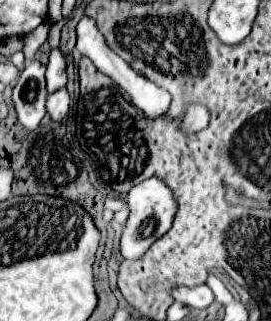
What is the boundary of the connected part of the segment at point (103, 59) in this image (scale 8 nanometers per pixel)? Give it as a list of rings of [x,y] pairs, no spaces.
[[[83,17],[83,19],[77,23],[77,49],[79,49],[81,55],[89,57],[89,59],[93,61],[93,65],[95,65],[101,73],[109,75],[109,77],[119,85],[119,89],[121,89],[125,95],[129,95],[129,99],[133,101],[133,105],[137,105],[147,117],[157,119],[157,117],[163,117],[163,115],[167,113],[167,107],[169,107],[169,103],[171,103],[171,95],[169,95],[167,91],[163,91],[161,87],[157,87],[155,83],[151,83],[149,79],[137,75],[121,57],[117,57],[117,55],[107,47],[103,35],[101,35],[99,29],[95,27],[95,21],[89,19],[89,17]]]

